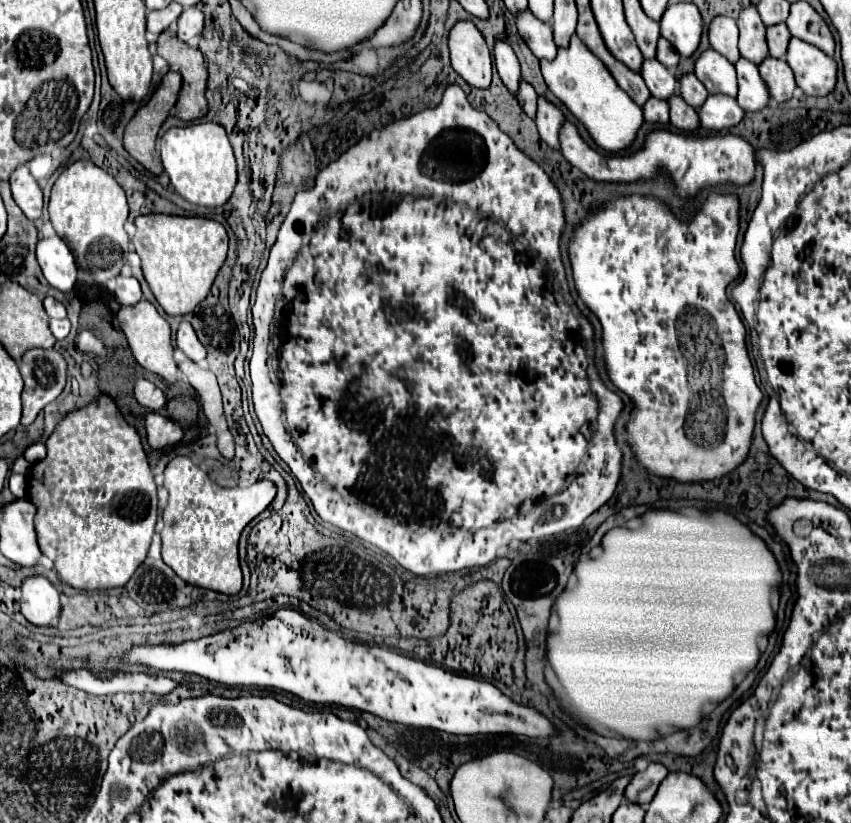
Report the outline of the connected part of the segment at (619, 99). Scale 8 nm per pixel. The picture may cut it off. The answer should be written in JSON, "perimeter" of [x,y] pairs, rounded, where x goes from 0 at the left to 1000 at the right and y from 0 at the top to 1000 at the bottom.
{"perimeter":[[[677,41],[672,44],[667,58],[656,58],[656,68],[651,73],[635,73],[635,80],[649,114],[658,119],[667,134],[689,153],[705,180],[712,185],[729,185],[743,175],[752,151],[757,148],[754,131],[743,126],[743,122],[738,122],[738,117],[724,107],[724,97],[719,97],[714,83],[710,83],[710,78],[705,78],[705,73],[700,73],[691,58],[686,58]]]}

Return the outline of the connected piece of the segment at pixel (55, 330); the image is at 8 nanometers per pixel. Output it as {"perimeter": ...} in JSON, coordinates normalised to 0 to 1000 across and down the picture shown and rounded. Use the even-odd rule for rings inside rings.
{"perimeter":[[[80,386],[59,388],[58,399],[66,413],[75,413],[80,408],[80,403],[82,403],[82,389]]]}

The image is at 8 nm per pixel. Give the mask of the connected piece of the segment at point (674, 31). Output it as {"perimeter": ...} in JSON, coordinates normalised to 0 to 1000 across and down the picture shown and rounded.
{"perimeter":[[[787,5],[776,24],[776,41],[801,66],[811,68],[823,51],[825,22],[816,5]]]}

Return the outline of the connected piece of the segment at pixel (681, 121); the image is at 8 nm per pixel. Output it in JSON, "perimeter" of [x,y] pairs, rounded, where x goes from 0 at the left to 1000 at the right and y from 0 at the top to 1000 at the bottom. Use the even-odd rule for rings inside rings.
{"perimeter":[[[792,114],[785,119],[785,129],[787,129],[787,148],[799,156],[799,158],[818,158],[823,146],[820,146],[820,136],[808,129],[801,117]]]}

